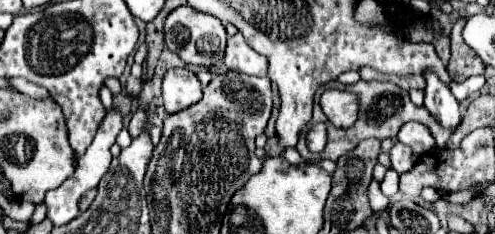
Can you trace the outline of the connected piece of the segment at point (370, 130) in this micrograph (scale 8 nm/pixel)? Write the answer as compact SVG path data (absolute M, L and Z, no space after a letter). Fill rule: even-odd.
M360 80L360 82L352 84L352 86L342 86L340 82L328 82L326 88L338 88L338 90L346 90L346 92L356 94L358 100L360 100L360 114L358 114L358 120L350 128L328 126L328 144L326 144L326 150L320 152L320 154L308 152L308 148L306 148L306 132L302 132L300 138L298 138L296 150L302 154L302 158L306 162L318 162L318 160L334 160L336 162L342 154L354 150L358 146L358 142L366 140L366 138L378 138L378 140L396 138L400 126L406 124L408 120L416 120L416 122L422 122L424 126L428 126L432 136L436 138L436 146L438 148L446 148L446 142L448 142L452 130L446 130L446 128L438 126L436 118L432 118L430 112L424 106L416 106L410 100L410 94L406 90L402 90L400 86L396 86L392 82L364 82L364 80Z

